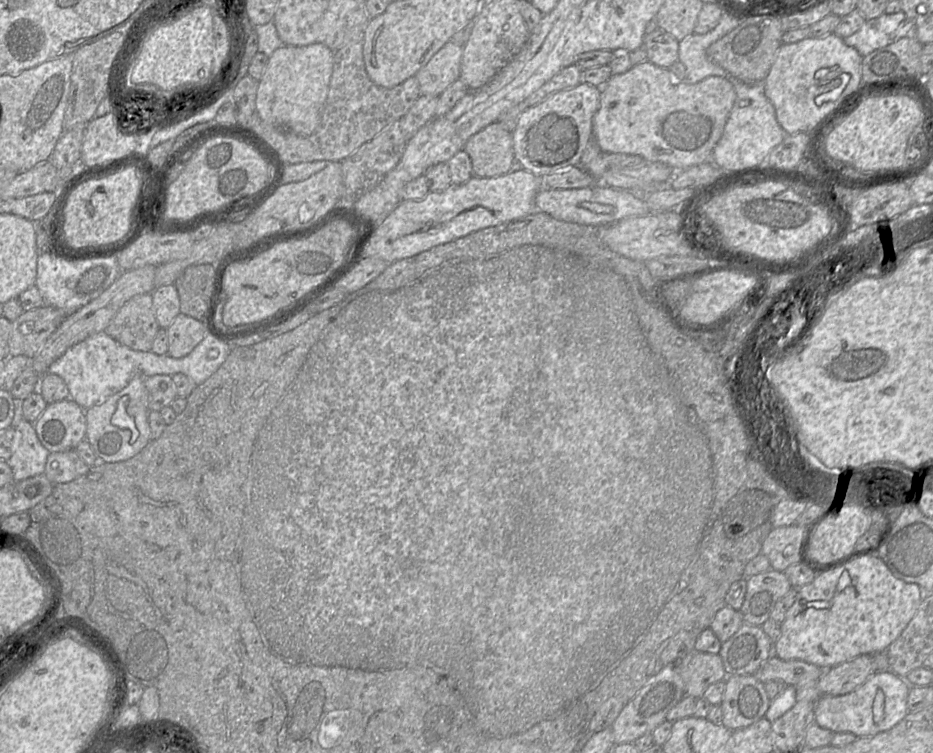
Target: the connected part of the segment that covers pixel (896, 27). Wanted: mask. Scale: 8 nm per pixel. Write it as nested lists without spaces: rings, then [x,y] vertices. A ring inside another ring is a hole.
[[[903,11],[895,14],[883,13],[877,18],[866,20],[857,32],[843,40],[864,57],[912,34],[914,29],[914,20]]]

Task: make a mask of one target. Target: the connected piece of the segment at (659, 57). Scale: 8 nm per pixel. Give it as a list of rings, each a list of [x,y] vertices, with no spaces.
[[[661,27],[644,34],[643,46],[647,60],[661,68],[669,68],[678,61],[679,41]]]

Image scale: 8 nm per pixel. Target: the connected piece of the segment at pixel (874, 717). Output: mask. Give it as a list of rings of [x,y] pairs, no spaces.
[[[890,669],[876,671],[848,694],[821,695],[815,704],[815,723],[833,733],[852,733],[856,737],[868,737],[887,731],[908,714],[910,686]]]

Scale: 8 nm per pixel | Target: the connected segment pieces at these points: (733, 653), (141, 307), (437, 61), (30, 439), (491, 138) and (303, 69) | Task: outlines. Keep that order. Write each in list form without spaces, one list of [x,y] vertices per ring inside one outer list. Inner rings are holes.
[[[745,622],[719,652],[727,676],[755,675],[772,654],[773,643],[762,627]]]
[[[150,293],[137,295],[127,301],[111,320],[105,332],[132,350],[149,352],[159,329]]]
[[[447,42],[415,75],[422,95],[439,97],[460,77],[463,47]]]
[[[15,399],[15,413],[11,424],[14,429],[12,455],[6,460],[12,470],[14,481],[21,481],[44,473],[50,454],[38,439],[34,423],[24,418],[21,408],[22,401]]]
[[[494,122],[469,138],[463,150],[469,155],[472,175],[481,178],[508,173],[514,161],[512,132]]]
[[[322,43],[306,46],[283,45],[268,58],[259,81],[256,111],[267,123],[309,136],[321,122],[333,71],[333,51]]]

